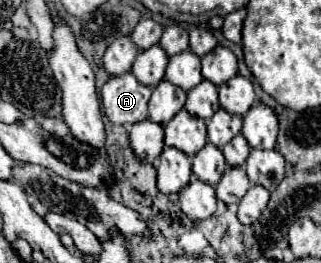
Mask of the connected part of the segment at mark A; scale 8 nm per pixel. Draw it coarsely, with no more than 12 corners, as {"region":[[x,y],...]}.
{"region":[[133,73],[111,77],[101,89],[115,125],[147,119],[151,87]]}

